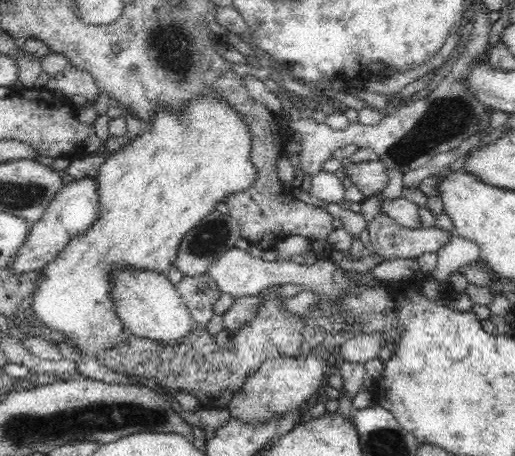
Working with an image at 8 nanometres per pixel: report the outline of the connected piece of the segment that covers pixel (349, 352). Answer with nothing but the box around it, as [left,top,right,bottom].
[339,331,386,363]

